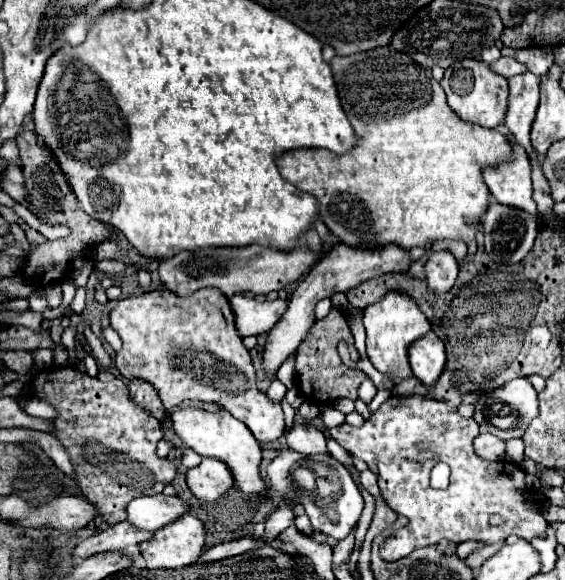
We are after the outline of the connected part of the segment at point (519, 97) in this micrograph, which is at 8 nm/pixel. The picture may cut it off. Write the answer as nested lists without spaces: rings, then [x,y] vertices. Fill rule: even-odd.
[[[526,71],[522,75],[508,79],[508,85],[510,85],[508,109],[506,109],[506,117],[504,117],[504,123],[500,125],[500,129],[504,133],[508,133],[510,137],[514,137],[514,141],[518,145],[524,147],[524,151],[530,159],[530,165],[534,165],[538,159],[530,145],[530,127],[536,117],[536,109],[538,109],[538,101],[540,101],[540,91],[538,91],[540,77]]]

